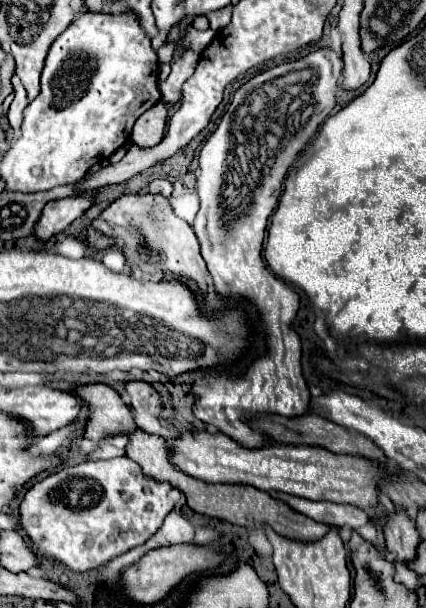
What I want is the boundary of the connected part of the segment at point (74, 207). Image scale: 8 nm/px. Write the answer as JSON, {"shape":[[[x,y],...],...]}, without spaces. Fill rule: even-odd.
{"shape":[[[69,195],[69,197],[47,203],[41,219],[35,225],[35,235],[39,239],[49,239],[49,237],[65,231],[93,203],[95,203],[95,195]]]}

